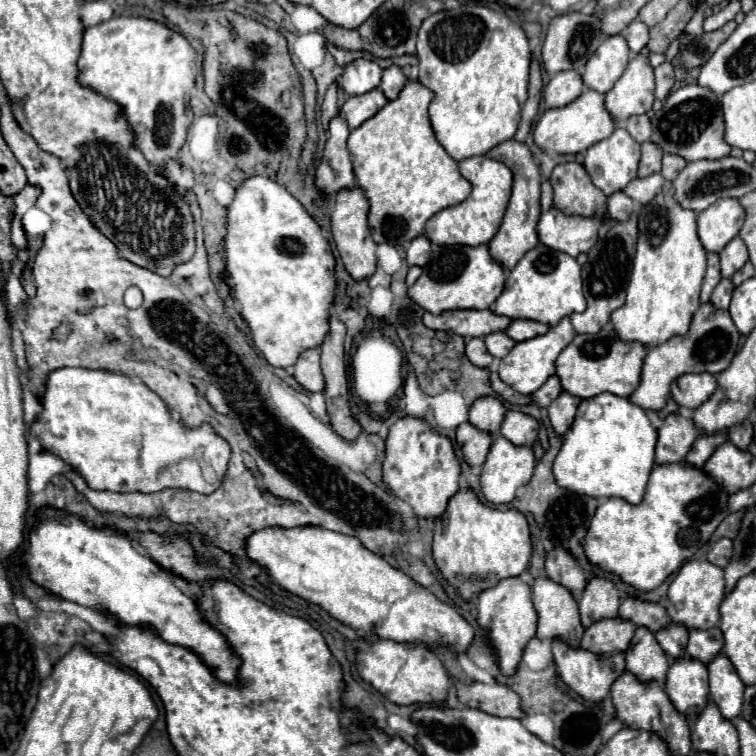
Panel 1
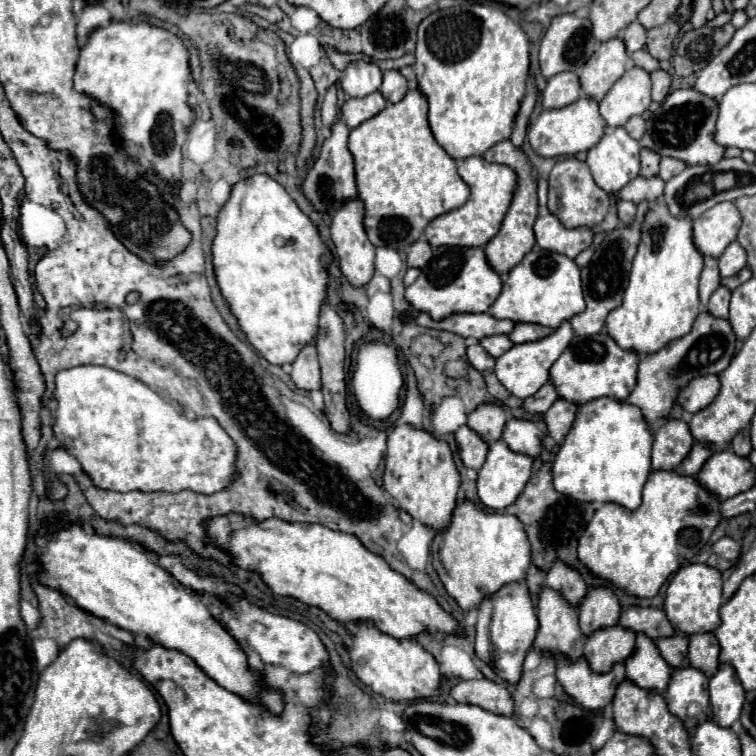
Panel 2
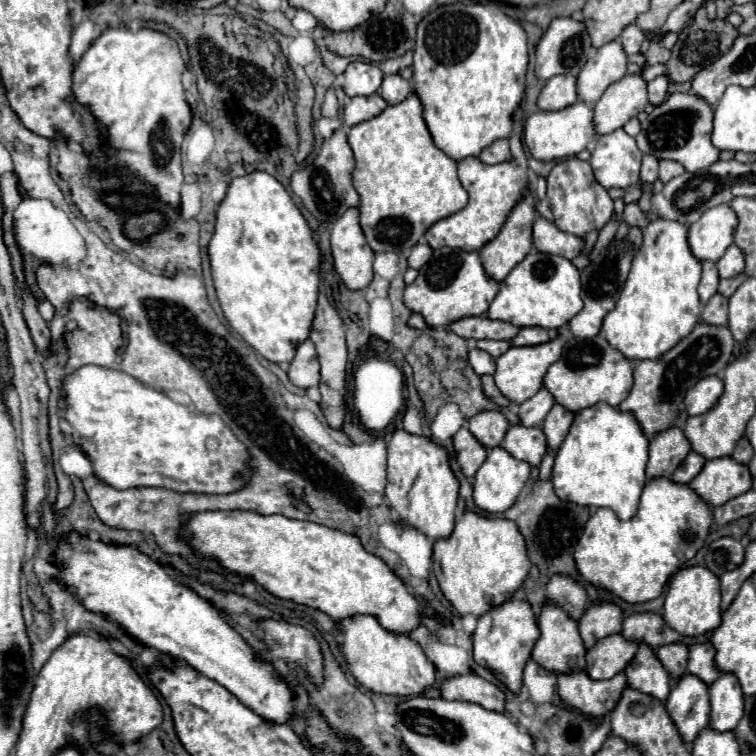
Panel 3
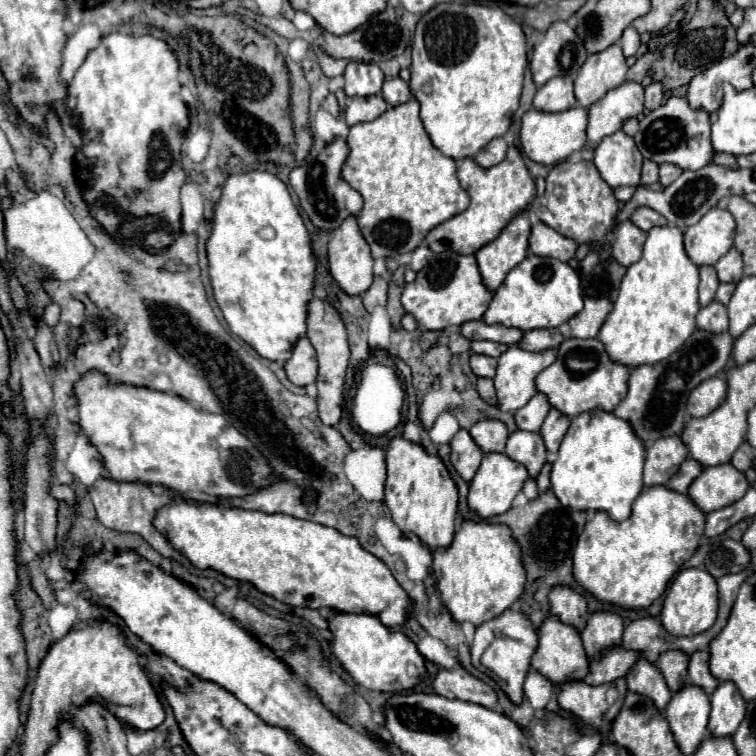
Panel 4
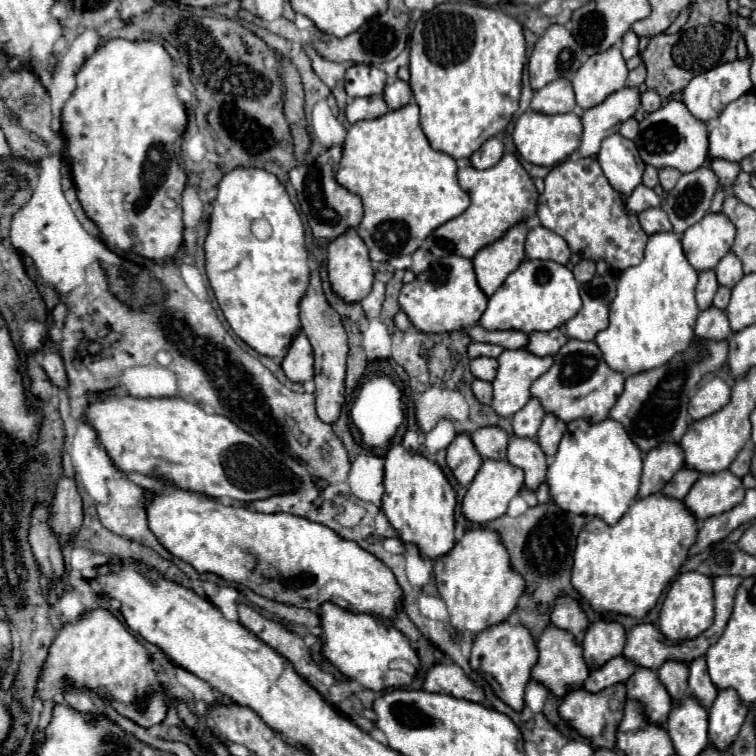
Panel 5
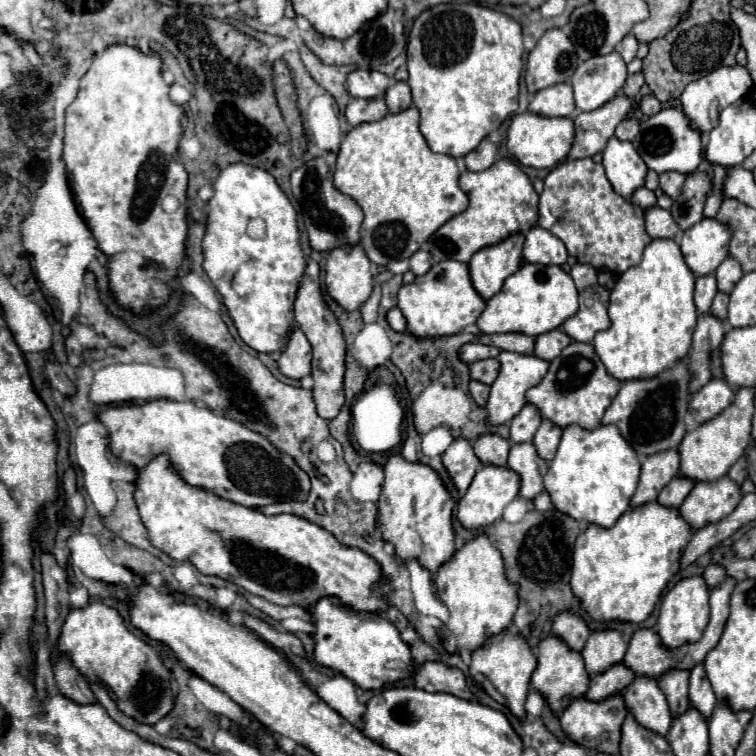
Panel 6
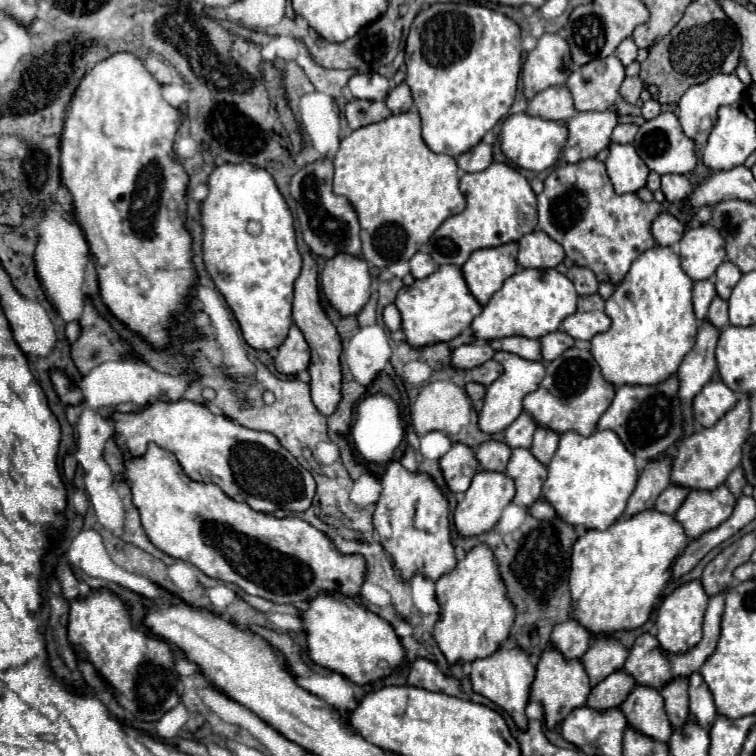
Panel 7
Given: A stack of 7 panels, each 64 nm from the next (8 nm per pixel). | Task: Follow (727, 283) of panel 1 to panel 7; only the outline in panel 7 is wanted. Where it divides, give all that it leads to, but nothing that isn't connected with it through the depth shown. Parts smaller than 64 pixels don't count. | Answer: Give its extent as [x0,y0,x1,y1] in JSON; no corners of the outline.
[678,320,720,416]

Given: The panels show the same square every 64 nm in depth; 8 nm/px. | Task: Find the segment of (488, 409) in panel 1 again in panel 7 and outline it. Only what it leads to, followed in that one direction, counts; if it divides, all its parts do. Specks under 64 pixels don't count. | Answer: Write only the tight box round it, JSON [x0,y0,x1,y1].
[476,440,512,472]

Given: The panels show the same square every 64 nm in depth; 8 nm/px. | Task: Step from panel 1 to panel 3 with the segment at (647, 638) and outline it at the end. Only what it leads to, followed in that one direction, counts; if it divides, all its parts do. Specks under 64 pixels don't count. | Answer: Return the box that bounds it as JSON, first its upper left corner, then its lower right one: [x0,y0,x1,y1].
[624,642,670,700]

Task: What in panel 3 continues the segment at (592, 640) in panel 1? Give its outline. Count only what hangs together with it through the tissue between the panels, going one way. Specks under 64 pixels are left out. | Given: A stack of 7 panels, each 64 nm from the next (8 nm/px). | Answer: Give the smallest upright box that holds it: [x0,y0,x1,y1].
[586,634,638,680]

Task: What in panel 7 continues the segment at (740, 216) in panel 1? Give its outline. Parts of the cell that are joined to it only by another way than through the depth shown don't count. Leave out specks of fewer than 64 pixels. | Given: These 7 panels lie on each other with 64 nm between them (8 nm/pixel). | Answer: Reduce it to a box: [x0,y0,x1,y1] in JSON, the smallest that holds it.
[680,224,726,280]

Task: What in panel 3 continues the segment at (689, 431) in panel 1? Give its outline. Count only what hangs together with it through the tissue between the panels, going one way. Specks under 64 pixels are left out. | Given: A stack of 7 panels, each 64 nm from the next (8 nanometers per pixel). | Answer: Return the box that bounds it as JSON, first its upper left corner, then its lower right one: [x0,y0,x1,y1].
[646,426,692,478]

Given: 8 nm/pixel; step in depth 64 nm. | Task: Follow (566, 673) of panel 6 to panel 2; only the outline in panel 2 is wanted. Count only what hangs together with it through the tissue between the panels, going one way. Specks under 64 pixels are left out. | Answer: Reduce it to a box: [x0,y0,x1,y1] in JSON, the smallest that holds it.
[534,586,584,656]

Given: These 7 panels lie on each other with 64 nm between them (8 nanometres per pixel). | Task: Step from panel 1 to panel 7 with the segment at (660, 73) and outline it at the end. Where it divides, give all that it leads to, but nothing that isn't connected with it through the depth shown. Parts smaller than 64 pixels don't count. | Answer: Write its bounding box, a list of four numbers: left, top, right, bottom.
[642,98,660,120]

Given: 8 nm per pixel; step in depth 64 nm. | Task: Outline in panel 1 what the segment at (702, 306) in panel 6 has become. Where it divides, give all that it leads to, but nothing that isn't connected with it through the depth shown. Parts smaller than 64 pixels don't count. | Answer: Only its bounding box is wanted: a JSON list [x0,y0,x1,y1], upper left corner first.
[700,252,720,302]

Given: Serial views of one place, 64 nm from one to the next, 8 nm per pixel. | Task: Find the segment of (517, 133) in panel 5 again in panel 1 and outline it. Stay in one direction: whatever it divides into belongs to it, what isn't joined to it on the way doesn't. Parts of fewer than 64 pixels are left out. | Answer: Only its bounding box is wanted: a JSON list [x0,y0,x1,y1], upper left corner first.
[534,90,616,154]

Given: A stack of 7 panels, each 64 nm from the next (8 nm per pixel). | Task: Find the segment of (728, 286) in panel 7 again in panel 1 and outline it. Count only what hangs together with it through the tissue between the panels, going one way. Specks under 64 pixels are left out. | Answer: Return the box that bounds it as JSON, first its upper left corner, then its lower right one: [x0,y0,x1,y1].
[720,236,748,278]

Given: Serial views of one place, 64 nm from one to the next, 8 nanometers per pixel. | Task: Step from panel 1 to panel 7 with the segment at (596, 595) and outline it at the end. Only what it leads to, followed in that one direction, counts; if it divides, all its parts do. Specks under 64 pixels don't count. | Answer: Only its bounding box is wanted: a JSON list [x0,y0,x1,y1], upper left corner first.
[582,636,628,684]

